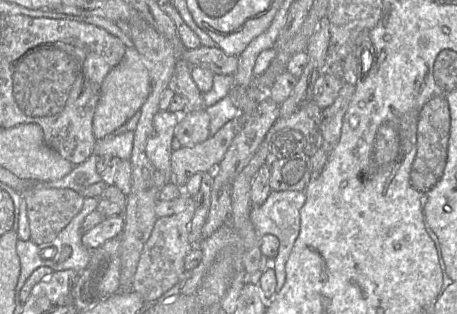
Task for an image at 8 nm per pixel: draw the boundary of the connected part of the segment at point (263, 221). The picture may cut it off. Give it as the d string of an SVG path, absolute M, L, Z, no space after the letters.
M271 191L266 201L258 206L253 206L250 212L250 220L254 226L256 234L262 238L266 234L275 235L280 242L277 256L270 260L270 267L276 274L276 292L278 293L286 281L286 263L291 250L300 232L300 209L306 201L305 191Z

